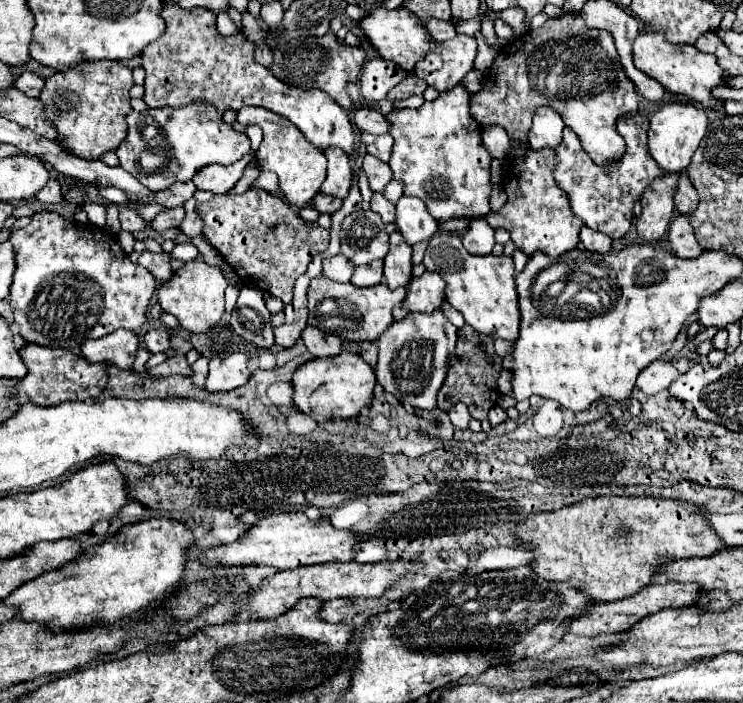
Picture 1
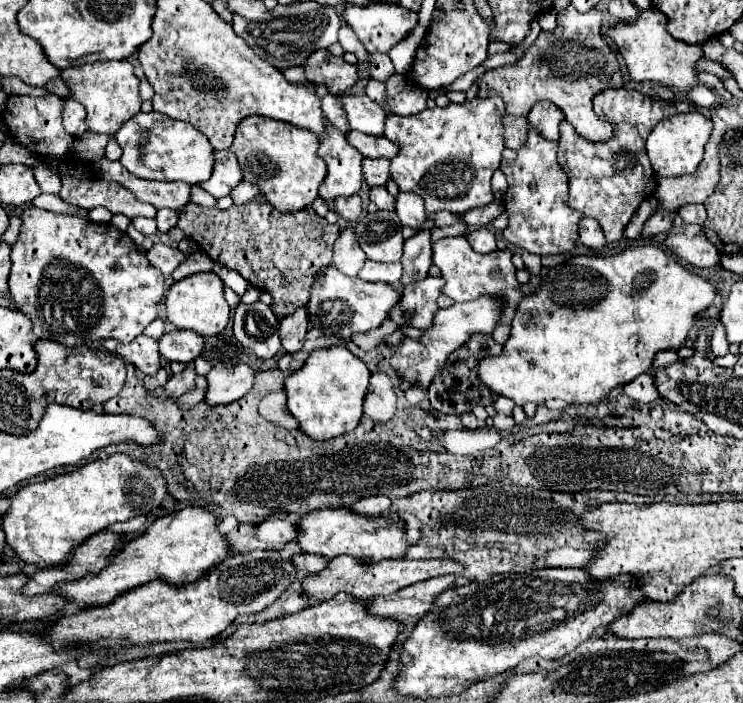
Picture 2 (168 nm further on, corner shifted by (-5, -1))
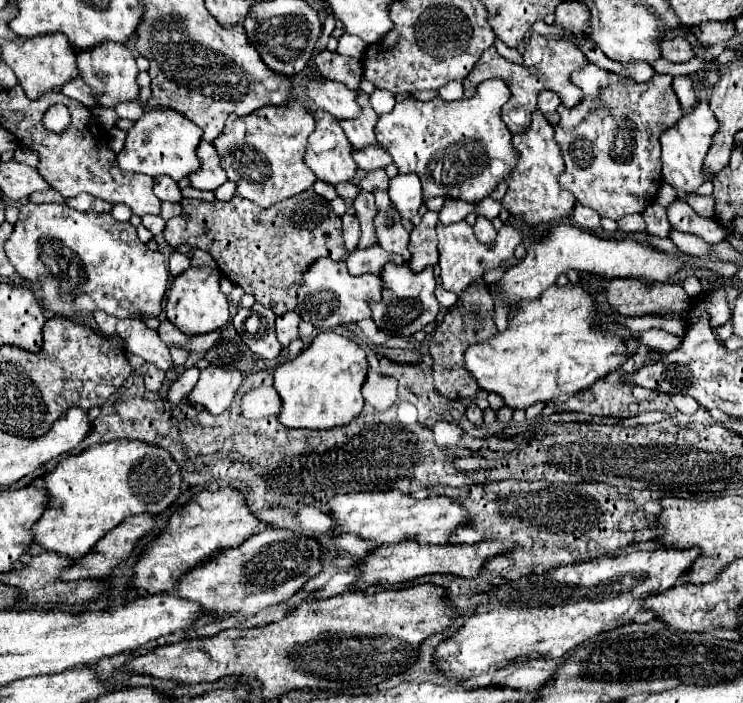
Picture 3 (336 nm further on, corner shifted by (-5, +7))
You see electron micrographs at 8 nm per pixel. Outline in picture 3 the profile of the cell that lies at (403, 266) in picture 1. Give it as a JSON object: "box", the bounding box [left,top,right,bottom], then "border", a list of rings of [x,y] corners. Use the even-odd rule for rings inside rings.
{"box":[408,210,438,272],"border":[[[428,210],[422,216],[422,222],[414,226],[410,232],[410,252],[412,258],[408,260],[408,268],[414,272],[424,270],[426,266],[434,266],[438,262],[438,252],[436,252],[436,224],[438,224],[438,212]]]}

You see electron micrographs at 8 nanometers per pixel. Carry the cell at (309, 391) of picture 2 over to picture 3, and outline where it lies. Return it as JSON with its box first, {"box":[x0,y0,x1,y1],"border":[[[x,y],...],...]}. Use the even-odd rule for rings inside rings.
{"box":[274,332,368,430],"border":[[[320,332],[300,356],[290,362],[284,362],[274,372],[274,388],[282,398],[282,412],[278,420],[288,428],[310,428],[310,430],[330,430],[336,426],[350,424],[356,416],[360,416],[364,398],[362,398],[362,384],[368,374],[368,362],[364,350],[346,336],[336,332]]]}

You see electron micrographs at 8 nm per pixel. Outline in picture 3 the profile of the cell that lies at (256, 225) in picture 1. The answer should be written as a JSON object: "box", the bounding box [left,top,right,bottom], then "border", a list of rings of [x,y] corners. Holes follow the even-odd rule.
{"box":[166,190,346,316],"border":[[[314,190],[296,194],[270,208],[260,208],[240,196],[228,202],[182,198],[180,204],[182,214],[166,222],[166,242],[172,248],[190,246],[206,250],[228,280],[242,286],[246,294],[252,294],[256,302],[274,310],[278,316],[296,308],[302,272],[306,272],[314,260],[322,256],[340,260],[346,254],[340,236],[340,216],[336,216],[328,200],[314,194]]]}

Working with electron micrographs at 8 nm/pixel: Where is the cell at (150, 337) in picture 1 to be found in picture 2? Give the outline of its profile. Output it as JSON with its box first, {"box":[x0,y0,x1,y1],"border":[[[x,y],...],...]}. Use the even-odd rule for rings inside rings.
{"box":[160,330,204,362],"border":[[[170,330],[160,338],[160,354],[170,362],[192,362],[202,354],[202,350],[204,338],[198,332]]]}

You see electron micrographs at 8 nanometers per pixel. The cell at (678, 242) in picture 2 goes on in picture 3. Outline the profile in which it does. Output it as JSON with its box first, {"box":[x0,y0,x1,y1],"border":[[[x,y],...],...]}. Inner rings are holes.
{"box":[644,204,670,238],"border":[[[650,204],[650,208],[644,210],[644,218],[646,218],[646,232],[658,238],[668,238],[670,234],[670,222],[666,218],[666,208],[658,206],[658,204]]]}

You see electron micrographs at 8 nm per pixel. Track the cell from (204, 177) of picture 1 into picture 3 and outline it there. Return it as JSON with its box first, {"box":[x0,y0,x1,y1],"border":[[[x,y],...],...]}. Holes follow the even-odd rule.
{"box":[190,142,228,190],"border":[[[200,142],[198,146],[198,158],[202,162],[200,172],[190,174],[192,186],[200,190],[216,190],[224,182],[228,182],[226,170],[222,168],[222,158],[218,158],[218,152],[212,142]]]}

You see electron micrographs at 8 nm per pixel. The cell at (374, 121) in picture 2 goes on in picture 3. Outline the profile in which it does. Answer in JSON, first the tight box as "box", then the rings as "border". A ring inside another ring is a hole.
{"box":[308,78,362,120],"border":[[[314,78],[308,82],[308,96],[320,110],[330,112],[338,120],[354,120],[354,116],[362,116],[358,92],[350,92],[344,84]]]}

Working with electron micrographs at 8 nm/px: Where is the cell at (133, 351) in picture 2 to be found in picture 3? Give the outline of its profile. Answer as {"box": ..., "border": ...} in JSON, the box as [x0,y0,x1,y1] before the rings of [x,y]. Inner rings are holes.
{"box":[94,312,172,370],"border":[[[94,312],[94,320],[102,334],[120,336],[128,354],[136,354],[160,370],[168,370],[172,366],[168,346],[160,340],[156,330],[146,326],[146,322],[136,318],[114,320],[114,316],[106,316],[106,312]]]}

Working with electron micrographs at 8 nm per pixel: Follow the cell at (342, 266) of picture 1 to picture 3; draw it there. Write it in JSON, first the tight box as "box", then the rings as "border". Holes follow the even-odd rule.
{"box":[342,214,360,254],"border":[[[354,214],[342,216],[342,238],[344,238],[346,252],[352,254],[358,248],[358,238],[360,238],[360,224]]]}

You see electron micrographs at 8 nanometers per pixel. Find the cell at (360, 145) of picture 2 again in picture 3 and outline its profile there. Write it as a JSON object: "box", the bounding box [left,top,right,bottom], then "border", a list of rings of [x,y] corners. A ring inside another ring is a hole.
{"box":[340,94,378,150],"border":[[[358,94],[358,102],[362,104],[364,114],[356,120],[342,120],[340,122],[340,126],[346,132],[350,144],[354,146],[354,150],[362,150],[370,144],[378,144],[378,140],[374,136],[374,124],[378,120],[378,114],[372,110],[366,94]]]}

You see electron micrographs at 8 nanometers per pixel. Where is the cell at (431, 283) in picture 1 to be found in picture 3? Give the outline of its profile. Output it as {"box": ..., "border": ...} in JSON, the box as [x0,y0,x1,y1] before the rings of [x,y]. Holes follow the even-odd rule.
{"box":[370,264,440,336],"border":[[[386,264],[382,270],[382,280],[384,280],[384,290],[382,290],[382,300],[376,304],[370,304],[372,308],[372,318],[374,322],[388,334],[392,336],[410,336],[416,330],[422,330],[422,326],[426,326],[428,322],[434,322],[438,312],[440,312],[440,304],[434,296],[436,290],[436,278],[434,278],[434,270],[432,268],[424,268],[422,272],[414,274],[406,264],[396,266],[396,264]]]}

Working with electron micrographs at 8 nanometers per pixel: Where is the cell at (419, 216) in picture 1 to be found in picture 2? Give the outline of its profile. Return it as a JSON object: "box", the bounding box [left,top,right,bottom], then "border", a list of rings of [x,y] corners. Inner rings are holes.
{"box":[394,192,426,230],"border":[[[400,192],[396,196],[394,206],[398,210],[398,218],[402,226],[408,226],[414,230],[422,228],[426,220],[426,210],[424,210],[424,200],[420,196],[416,196],[414,192]]]}

